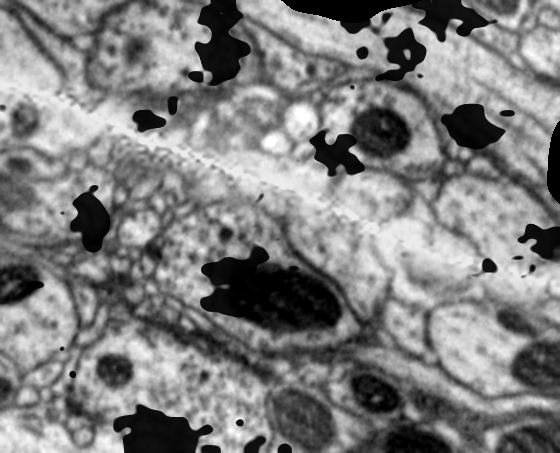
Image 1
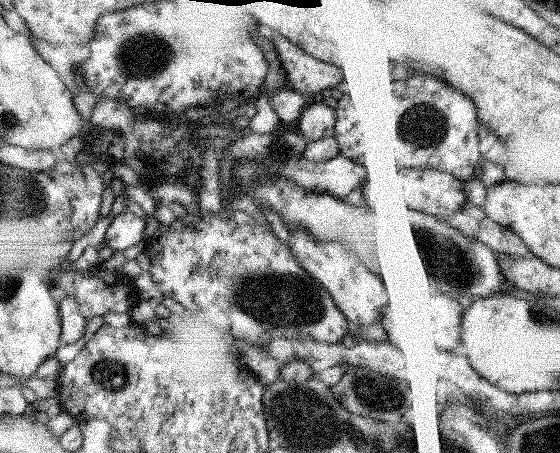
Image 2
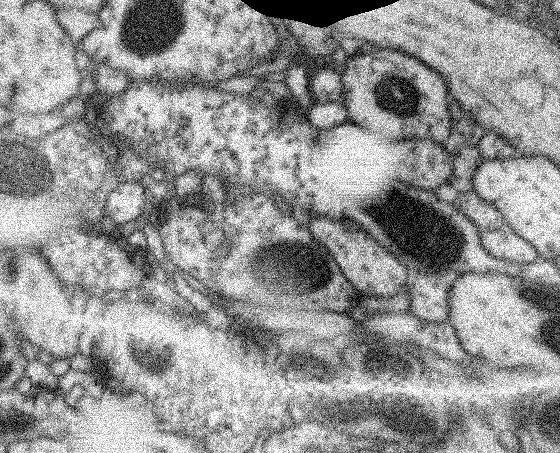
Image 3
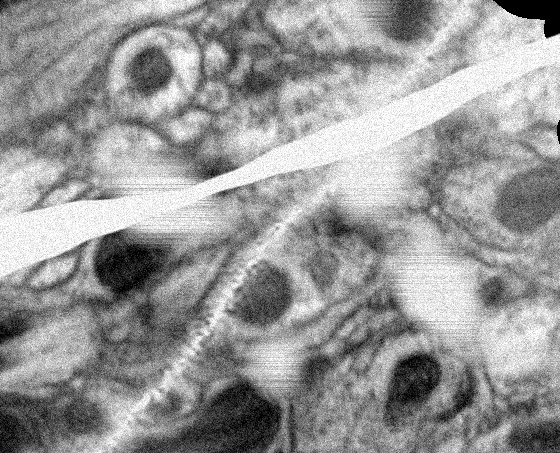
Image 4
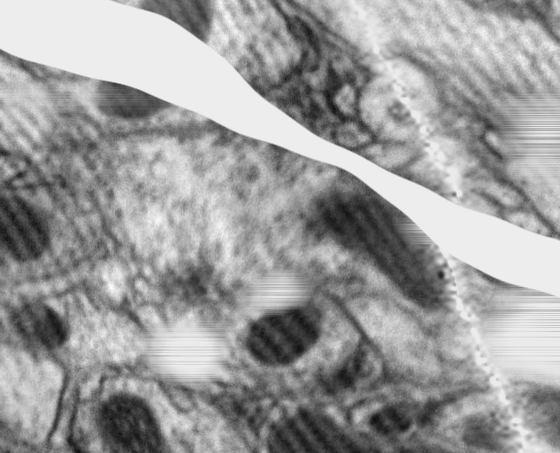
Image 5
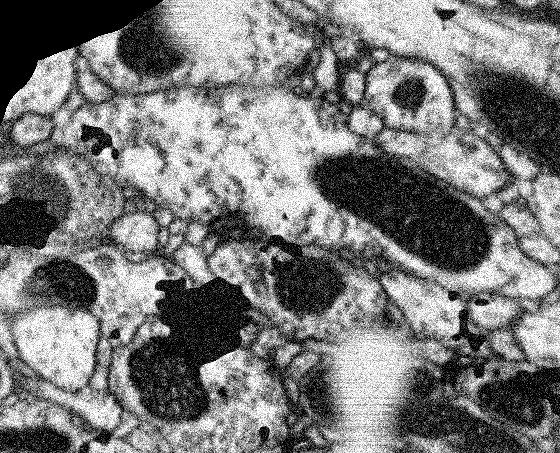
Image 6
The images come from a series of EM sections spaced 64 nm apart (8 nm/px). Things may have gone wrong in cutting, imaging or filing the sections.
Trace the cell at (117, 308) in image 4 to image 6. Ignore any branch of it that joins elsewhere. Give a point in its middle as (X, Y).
(491, 313)

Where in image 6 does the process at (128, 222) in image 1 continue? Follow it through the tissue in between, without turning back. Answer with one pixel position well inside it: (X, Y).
(137, 232)

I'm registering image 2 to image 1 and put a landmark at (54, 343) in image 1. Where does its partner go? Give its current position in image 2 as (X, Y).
(43, 343)

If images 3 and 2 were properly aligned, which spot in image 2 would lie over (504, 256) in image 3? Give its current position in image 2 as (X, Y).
(528, 285)

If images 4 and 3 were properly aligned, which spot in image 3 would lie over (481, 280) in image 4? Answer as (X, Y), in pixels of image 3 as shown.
(63, 252)

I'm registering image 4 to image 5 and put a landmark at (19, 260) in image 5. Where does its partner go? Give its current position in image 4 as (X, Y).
(530, 234)

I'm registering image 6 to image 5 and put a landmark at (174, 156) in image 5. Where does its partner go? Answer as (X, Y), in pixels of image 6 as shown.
(199, 117)

